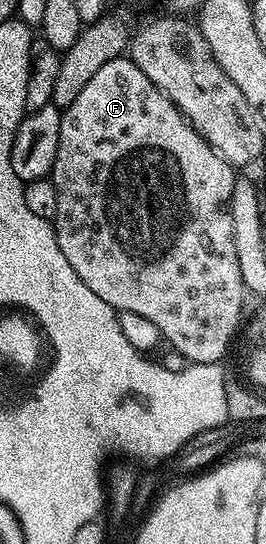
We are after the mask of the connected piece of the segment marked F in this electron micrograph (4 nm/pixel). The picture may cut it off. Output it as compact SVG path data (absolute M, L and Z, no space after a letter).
M122 55L111 59L111 63L103 63L103 67L99 67L99 71L95 71L95 75L83 86L83 92L76 97L75 103L71 103L71 107L64 109L61 114L59 151L55 155L51 174L53 186L59 195L57 215L51 222L59 239L59 251L63 251L75 275L79 275L79 279L83 279L83 283L91 287L91 291L99 295L99 299L103 299L103 303L117 310L118 314L130 312L143 315L155 323L164 344L170 350L186 357L193 365L215 365L224 362L225 352L228 351L233 336L236 333L238 336L239 326L242 324L241 308L245 305L247 290L243 275L239 275L239 258L235 256L235 231L231 227L229 200L238 180L233 173L234 166L228 165L195 132L189 120L175 107L175 103L171 103L167 95L160 93L151 83L151 79L147 79L147 75L143 75L143 71L139 71L139 67L135 67L135 63L130 61L128 56Z

